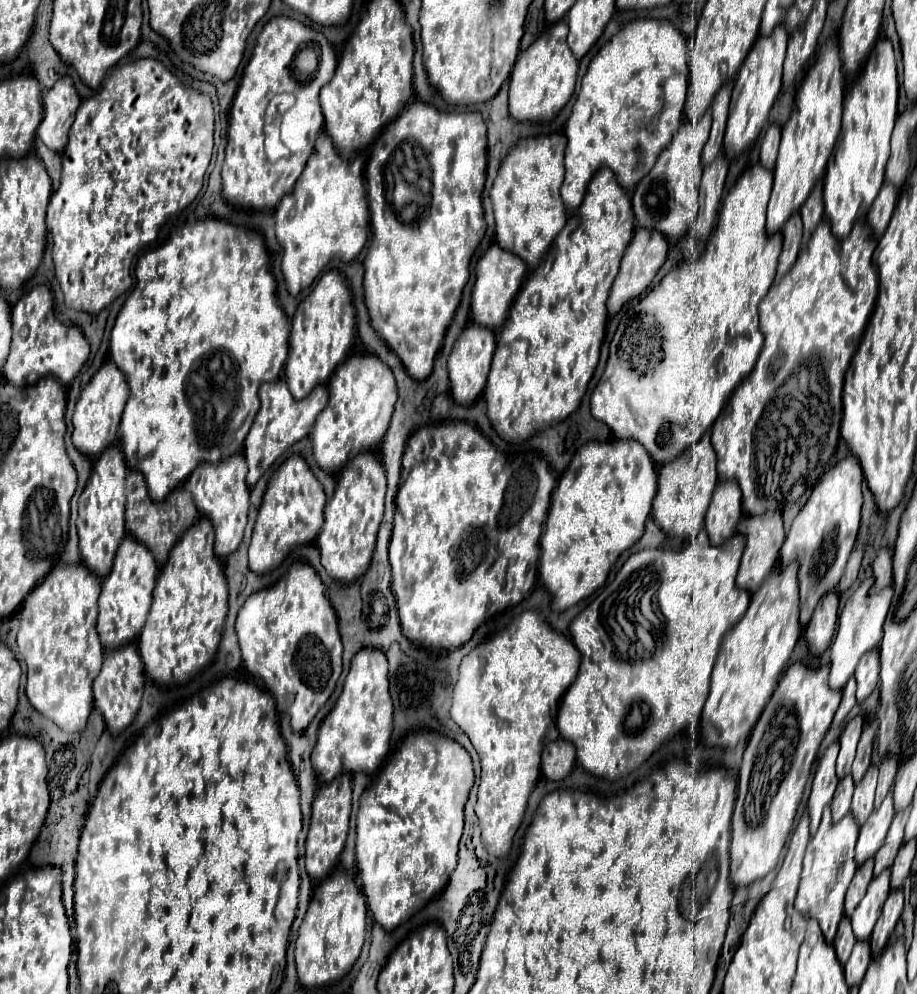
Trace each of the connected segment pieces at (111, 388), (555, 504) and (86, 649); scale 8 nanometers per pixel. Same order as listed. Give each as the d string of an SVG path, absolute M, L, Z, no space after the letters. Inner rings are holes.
M106 362L88 382L88 386L82 390L76 410L74 410L74 432L72 432L72 444L78 452L82 452L88 458L98 458L102 450L112 446L118 438L118 426L122 418L122 410L128 402L128 384L126 376L112 364Z
M588 442L576 452L552 492L552 506L540 538L538 572L554 598L556 612L578 604L606 582L618 556L642 538L654 494L656 468L640 442Z
M56 564L52 572L28 594L18 612L20 630L18 630L18 648L20 658L26 662L28 668L28 684L26 694L30 704L38 714L52 720L58 728L66 732L80 732L86 728L86 720L90 710L94 708L92 702L92 682L98 676L102 666L104 648L98 642L96 632L96 618L98 618L98 594L100 594L100 578L94 576L82 564Z

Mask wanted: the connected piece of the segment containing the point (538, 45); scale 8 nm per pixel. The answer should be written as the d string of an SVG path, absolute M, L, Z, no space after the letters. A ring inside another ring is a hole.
M564 20L550 26L534 44L518 58L510 76L510 118L516 122L550 122L570 100L576 74L578 74L578 60L574 58L572 50L566 44L568 26Z

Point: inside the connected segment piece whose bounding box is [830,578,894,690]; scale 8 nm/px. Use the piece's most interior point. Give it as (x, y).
(860, 626)

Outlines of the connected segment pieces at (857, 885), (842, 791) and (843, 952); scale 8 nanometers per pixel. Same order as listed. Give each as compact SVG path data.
M870 858L870 860L864 862L864 866L858 868L858 872L856 872L856 876L854 876L854 880L852 880L852 884L850 884L848 892L846 892L846 916L852 916L854 908L864 898L866 888L868 888L868 884L872 880L872 864L874 864L874 860Z
M846 776L846 778L838 784L836 794L834 794L834 800L832 800L832 822L842 820L842 818L850 812L852 792L854 792L854 782L852 782L852 776Z
M844 916L840 926L838 926L836 940L834 940L834 948L836 948L836 956L838 956L840 964L844 964L850 958L854 944L856 944L856 938L854 938L854 932L852 932L852 926L850 926L850 918Z

